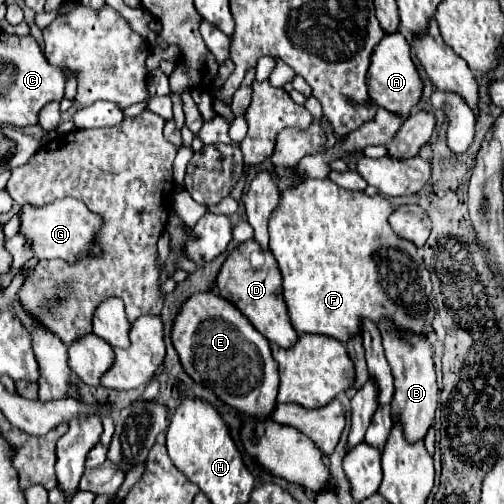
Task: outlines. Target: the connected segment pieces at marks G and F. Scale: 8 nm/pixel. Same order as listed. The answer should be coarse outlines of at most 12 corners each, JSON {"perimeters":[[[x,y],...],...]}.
{"perimeters":[[[75,198],[21,208],[41,260],[101,256],[103,218]],[[305,180],[269,248],[295,330],[431,330],[431,278],[381,196]]]}

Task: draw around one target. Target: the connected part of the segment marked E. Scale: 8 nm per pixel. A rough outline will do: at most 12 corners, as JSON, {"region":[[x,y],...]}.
{"region":[[217,292],[171,332],[185,372],[249,418],[277,406],[271,344]]}

